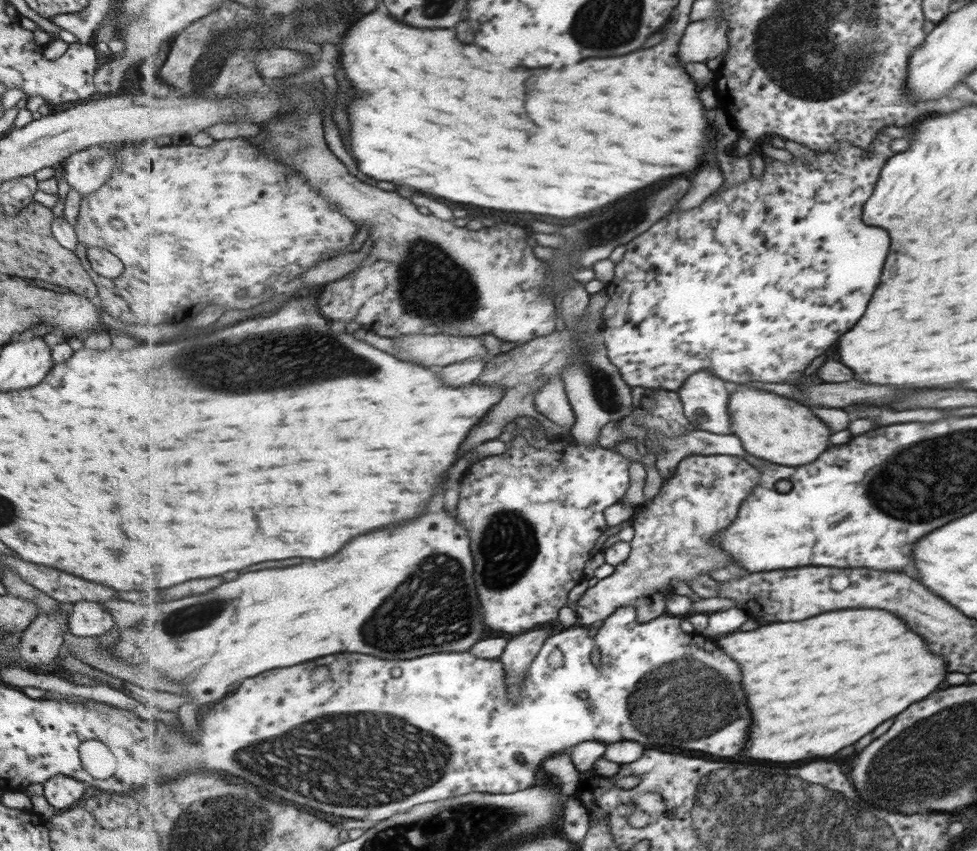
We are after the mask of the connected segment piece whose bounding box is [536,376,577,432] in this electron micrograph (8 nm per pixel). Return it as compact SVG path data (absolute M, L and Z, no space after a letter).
M563 377L553 378L542 388L536 399L536 406L542 414L564 427L565 431L571 432L577 423L577 414L571 403Z

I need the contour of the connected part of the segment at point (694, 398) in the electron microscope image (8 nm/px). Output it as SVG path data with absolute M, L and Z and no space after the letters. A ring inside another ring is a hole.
M702 370L693 376L679 390L689 419L698 429L732 434L728 381L710 370Z

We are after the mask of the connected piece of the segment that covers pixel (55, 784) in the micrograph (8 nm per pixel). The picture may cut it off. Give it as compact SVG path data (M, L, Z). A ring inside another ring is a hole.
M57 774L57 776L43 782L43 786L43 797L56 810L62 810L62 808L76 804L84 796L88 785L75 778Z

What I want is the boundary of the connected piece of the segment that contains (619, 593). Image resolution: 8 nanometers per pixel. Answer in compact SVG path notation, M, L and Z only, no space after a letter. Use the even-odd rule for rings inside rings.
M718 454L685 458L672 480L665 483L660 493L636 514L631 557L617 566L612 575L588 588L573 606L578 625L589 626L605 621L629 604L638 604L640 612L648 612L644 622L650 622L652 616L658 618L669 614L671 596L682 582L690 585L703 574L711 575L714 570L730 566L734 558L724 550L719 536L741 516L741 509L760 484L760 478L762 470L740 456ZM644 598L652 602L635 601Z

